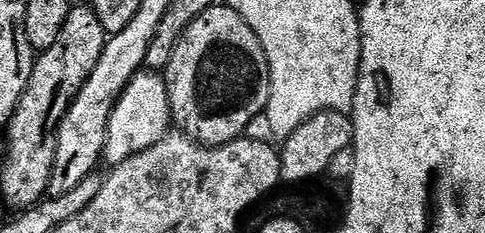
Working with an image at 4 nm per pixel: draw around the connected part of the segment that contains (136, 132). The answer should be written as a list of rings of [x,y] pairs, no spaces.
[[[146,69],[140,71],[128,81],[127,87],[111,110],[107,136],[103,142],[102,162],[114,165],[141,153],[149,145],[155,145],[157,141],[164,139],[172,123],[166,78],[162,74],[152,73]]]

